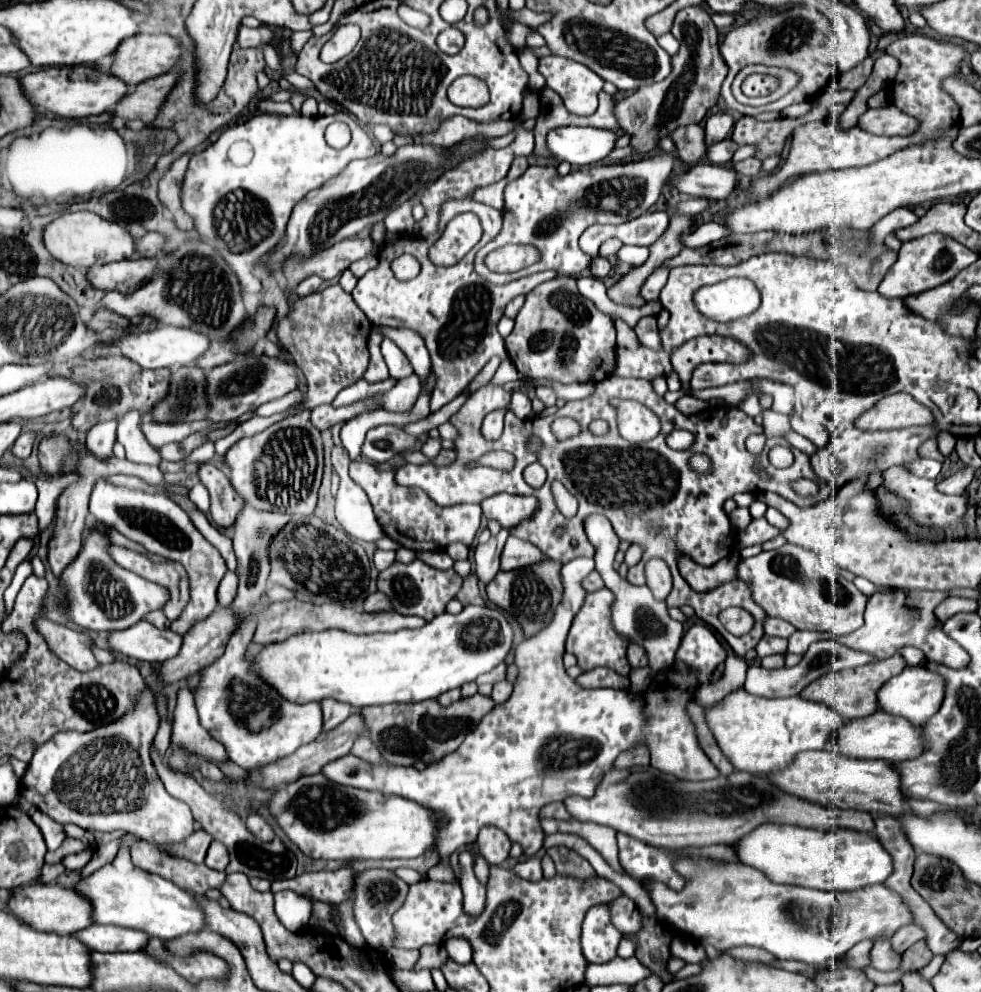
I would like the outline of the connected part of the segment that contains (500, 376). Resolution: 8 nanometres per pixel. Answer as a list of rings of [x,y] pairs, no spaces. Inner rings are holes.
[[[506,359],[506,361],[502,361],[502,363],[500,363],[500,367],[498,367],[498,371],[496,371],[496,375],[494,375],[492,383],[510,383],[510,381],[516,381],[516,379],[530,381],[530,379],[526,379],[524,375],[520,375],[520,373],[516,371],[516,367],[512,365],[512,361],[510,361],[510,359]]]

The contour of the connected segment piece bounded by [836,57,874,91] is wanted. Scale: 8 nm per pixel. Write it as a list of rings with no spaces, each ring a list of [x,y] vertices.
[[[866,59],[866,61],[862,61],[858,67],[854,67],[852,71],[848,71],[848,73],[844,73],[844,75],[840,75],[838,77],[838,81],[836,81],[836,85],[840,87],[840,89],[850,89],[850,91],[858,91],[864,83],[866,83],[866,77],[870,75],[870,71],[872,71],[872,65],[874,65],[874,59]]]

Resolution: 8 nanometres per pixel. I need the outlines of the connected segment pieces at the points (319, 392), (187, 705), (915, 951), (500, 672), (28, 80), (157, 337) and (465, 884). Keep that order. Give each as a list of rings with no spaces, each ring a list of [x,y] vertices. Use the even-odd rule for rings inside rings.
[[[332,285],[296,299],[290,311],[278,319],[276,337],[280,349],[286,351],[302,369],[308,385],[304,407],[298,407],[300,411],[310,411],[322,403],[332,403],[338,391],[350,387],[364,375],[368,367],[366,339],[370,329],[370,319],[362,315],[362,309],[354,303],[352,295],[344,293],[340,285]]]
[[[182,689],[178,693],[178,703],[174,709],[174,725],[172,725],[172,745],[180,745],[192,753],[208,757],[210,761],[218,761],[218,763],[228,761],[228,753],[224,745],[218,743],[198,723],[194,699],[188,689]]]
[[[920,941],[920,943],[914,943],[908,951],[904,951],[902,955],[902,967],[900,967],[900,973],[902,971],[918,971],[922,967],[928,965],[930,959],[926,959],[926,941]]]
[[[500,663],[498,667],[496,667],[496,671],[490,671],[490,673],[486,673],[486,675],[480,675],[478,679],[476,679],[476,683],[478,685],[482,685],[482,683],[498,683],[498,681],[504,681],[506,679],[506,663]]]
[[[50,67],[26,75],[22,79],[22,87],[38,109],[48,109],[66,119],[100,115],[110,107],[116,107],[130,93],[130,87],[122,79],[114,77],[112,73],[100,71],[98,67]]]
[[[166,325],[166,327],[158,327],[154,331],[142,333],[142,335],[128,335],[128,337],[118,339],[120,353],[126,355],[128,359],[134,359],[138,365],[142,365],[146,369],[172,367],[172,365],[192,365],[206,353],[208,345],[210,345],[208,335],[194,331],[190,327],[174,327],[174,325]]]
[[[462,851],[458,855],[460,859],[460,867],[462,873],[458,877],[462,893],[464,893],[464,909],[468,909],[470,915],[476,915],[478,911],[482,911],[484,905],[484,897],[486,897],[486,887],[480,883],[480,879],[474,873],[474,857],[470,851]]]

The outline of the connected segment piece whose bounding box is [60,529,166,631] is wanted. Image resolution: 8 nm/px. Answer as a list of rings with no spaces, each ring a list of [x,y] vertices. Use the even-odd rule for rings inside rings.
[[[98,529],[88,531],[78,561],[74,561],[60,579],[62,587],[66,589],[70,619],[78,623],[82,629],[90,631],[126,629],[138,623],[146,613],[162,609],[162,603],[166,603],[164,587],[158,587],[156,583],[150,583],[114,565],[114,561],[106,555],[106,547],[108,547],[108,537],[102,531]]]

